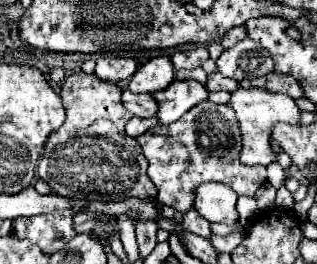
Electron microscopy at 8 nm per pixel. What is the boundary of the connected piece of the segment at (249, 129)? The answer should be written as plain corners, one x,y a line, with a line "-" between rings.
238,88
236,92
232,92
232,98
228,102
230,108
234,108
240,128
242,128
242,164
248,166
268,166
272,162
278,162
276,152
270,146
272,140
272,126
278,122
286,122
286,124
298,124
300,122
300,108
296,106
296,102
290,96
282,96
270,90
262,90
262,88

